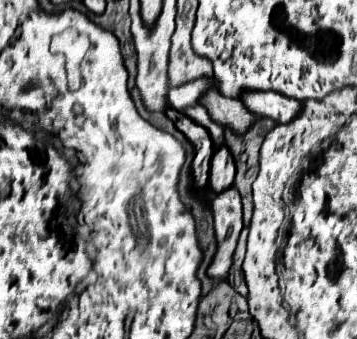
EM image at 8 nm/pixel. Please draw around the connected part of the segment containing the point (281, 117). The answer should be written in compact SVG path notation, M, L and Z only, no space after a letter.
M244 90L240 102L248 108L248 112L272 118L278 124L290 122L296 112L300 112L300 100L290 100L288 96L282 96L278 92Z

